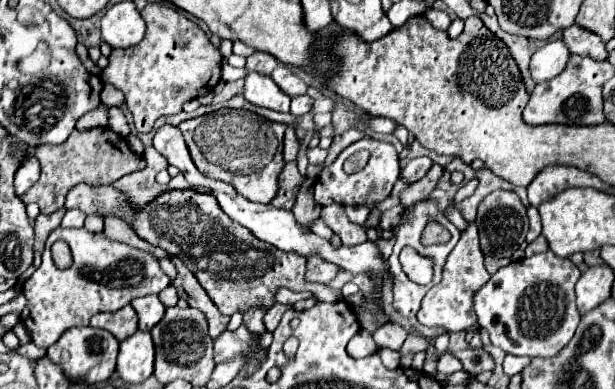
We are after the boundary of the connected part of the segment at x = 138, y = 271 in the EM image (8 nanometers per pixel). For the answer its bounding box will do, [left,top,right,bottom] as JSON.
[20,227,170,349]

